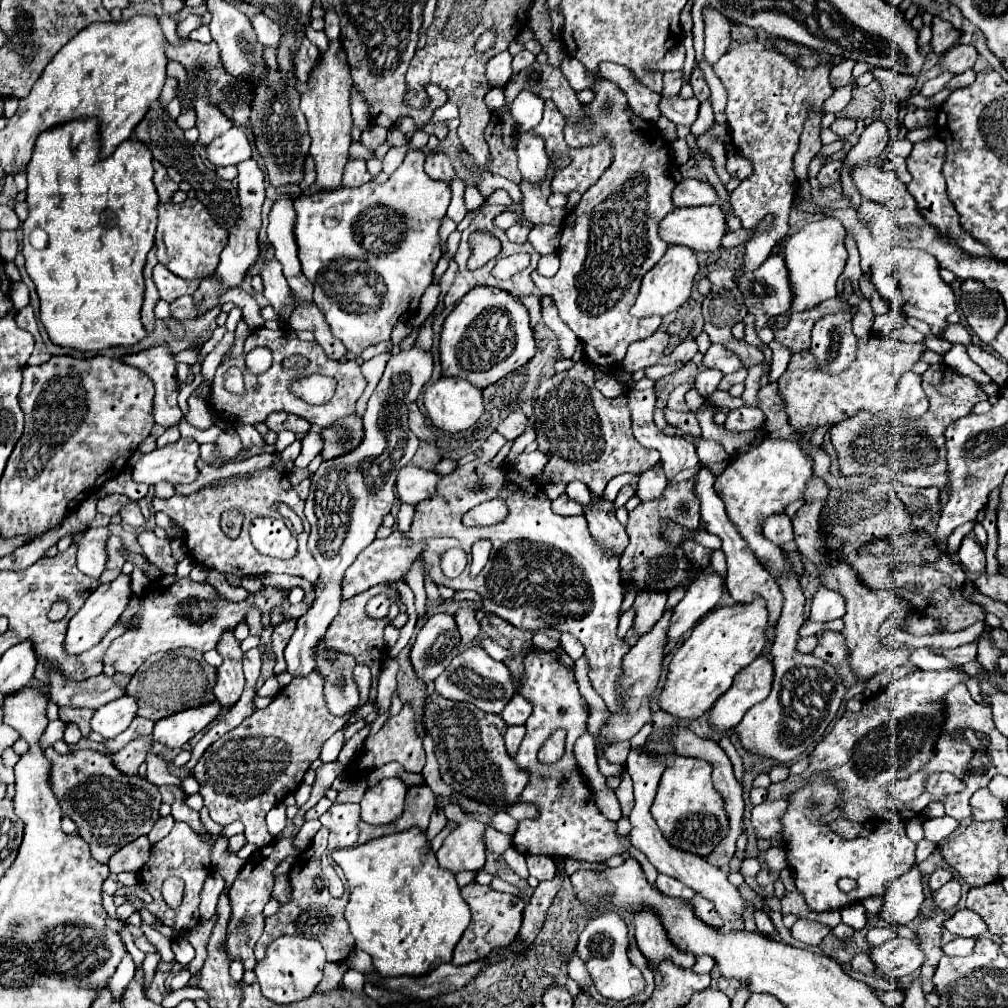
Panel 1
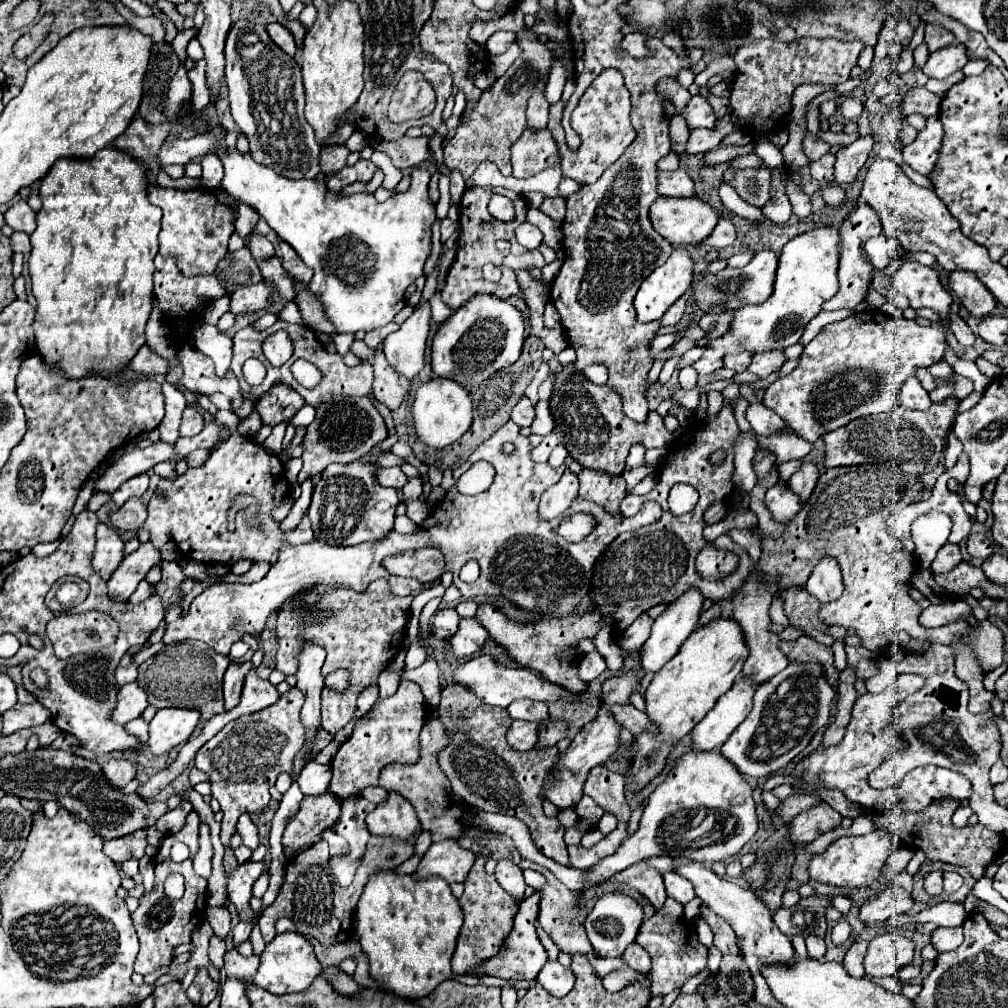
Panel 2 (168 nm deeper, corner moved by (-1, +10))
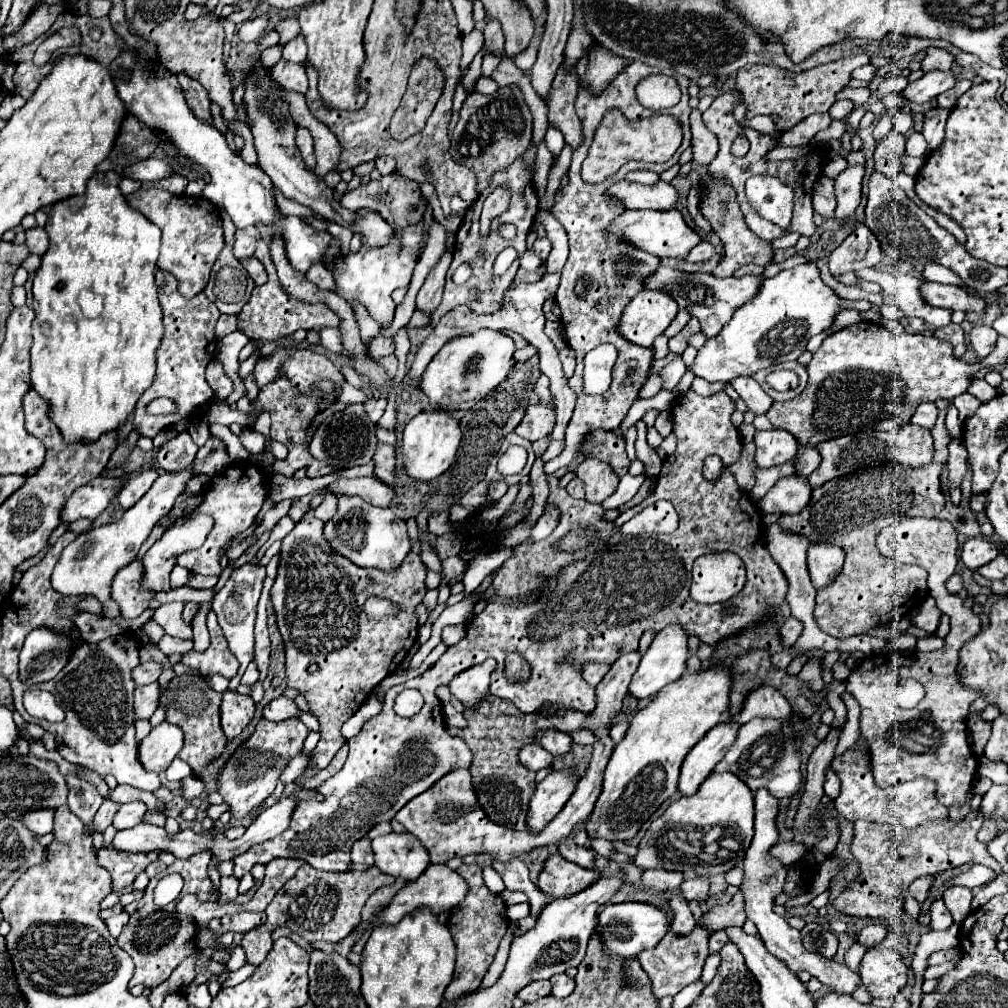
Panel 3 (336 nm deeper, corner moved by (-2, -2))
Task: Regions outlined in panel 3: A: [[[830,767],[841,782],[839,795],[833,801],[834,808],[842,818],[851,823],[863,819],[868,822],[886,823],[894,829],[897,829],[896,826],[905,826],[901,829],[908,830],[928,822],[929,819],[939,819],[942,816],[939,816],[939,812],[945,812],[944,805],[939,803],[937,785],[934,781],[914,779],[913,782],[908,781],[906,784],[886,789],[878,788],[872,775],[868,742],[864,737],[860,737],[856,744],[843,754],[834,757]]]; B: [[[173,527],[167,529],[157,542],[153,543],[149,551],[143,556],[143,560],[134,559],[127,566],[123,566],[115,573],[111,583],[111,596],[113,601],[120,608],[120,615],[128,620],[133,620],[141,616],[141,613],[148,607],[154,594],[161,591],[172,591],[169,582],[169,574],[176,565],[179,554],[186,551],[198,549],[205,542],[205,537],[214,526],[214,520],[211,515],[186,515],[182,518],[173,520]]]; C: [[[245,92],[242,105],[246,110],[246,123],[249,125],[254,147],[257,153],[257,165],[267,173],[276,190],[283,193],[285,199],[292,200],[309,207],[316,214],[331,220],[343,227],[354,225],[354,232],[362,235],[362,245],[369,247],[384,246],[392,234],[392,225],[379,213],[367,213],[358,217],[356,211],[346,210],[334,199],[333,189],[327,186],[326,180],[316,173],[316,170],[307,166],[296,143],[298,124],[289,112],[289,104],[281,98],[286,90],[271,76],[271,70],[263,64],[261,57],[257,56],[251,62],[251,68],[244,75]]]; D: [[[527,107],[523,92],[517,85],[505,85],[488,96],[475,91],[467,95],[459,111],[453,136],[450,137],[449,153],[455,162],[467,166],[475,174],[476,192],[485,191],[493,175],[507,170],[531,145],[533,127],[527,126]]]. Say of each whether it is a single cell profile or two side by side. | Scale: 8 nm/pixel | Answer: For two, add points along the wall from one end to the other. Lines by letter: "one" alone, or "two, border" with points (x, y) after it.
A: one
B: two, border (141, 561), (142, 575), (139, 583), (154, 593)
C: one
D: one

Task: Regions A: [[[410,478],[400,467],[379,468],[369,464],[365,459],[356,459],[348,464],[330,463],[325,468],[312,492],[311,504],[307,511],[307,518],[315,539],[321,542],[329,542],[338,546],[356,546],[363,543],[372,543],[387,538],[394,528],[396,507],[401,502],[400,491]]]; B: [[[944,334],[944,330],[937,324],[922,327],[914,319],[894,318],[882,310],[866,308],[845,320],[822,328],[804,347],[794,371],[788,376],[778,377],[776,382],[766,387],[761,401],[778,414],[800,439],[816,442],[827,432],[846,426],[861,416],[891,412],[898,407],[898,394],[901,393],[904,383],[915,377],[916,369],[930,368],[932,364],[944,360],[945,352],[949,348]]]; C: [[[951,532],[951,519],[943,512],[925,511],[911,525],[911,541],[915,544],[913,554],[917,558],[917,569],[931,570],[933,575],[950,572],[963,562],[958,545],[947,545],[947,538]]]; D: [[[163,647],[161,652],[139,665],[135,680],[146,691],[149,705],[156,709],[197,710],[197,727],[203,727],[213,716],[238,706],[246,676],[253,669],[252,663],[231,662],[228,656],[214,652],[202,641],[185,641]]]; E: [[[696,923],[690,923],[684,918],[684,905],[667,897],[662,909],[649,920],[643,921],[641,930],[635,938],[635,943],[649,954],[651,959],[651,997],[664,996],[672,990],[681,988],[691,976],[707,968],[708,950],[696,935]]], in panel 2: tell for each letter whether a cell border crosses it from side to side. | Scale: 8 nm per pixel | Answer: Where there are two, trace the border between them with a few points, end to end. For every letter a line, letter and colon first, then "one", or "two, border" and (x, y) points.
A: two, border (377, 468), (374, 471), (374, 479), (380, 485), (394, 487), (399, 492)
B: one
C: two, border (946, 545), (935, 554), (929, 564), (929, 569)
D: two, border (231, 662), (225, 669), (222, 678), (222, 696), (225, 710)
E: one

